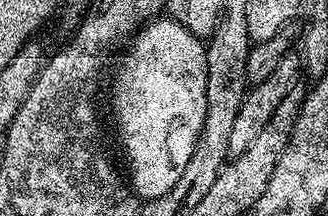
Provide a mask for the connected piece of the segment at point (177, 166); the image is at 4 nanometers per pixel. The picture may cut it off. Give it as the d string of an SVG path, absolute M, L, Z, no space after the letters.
M156 17L143 24L135 32L126 48L123 68L115 79L115 92L111 95L111 107L115 110L115 123L119 126L119 139L127 154L127 167L131 170L129 183L140 200L161 197L173 189L177 177L189 165L197 137L205 123L205 83L207 81L207 48L200 36L189 33L170 17Z

